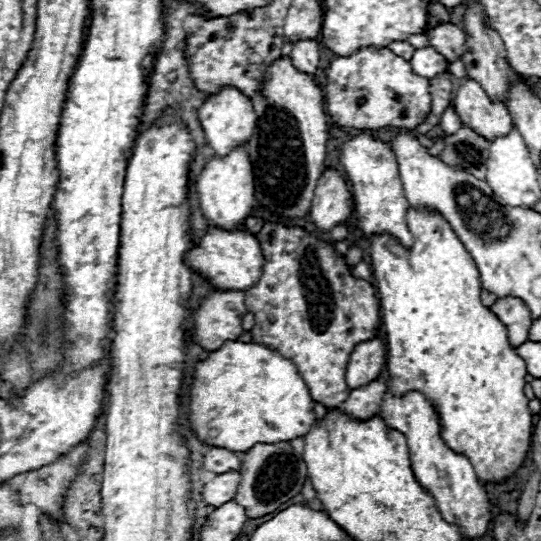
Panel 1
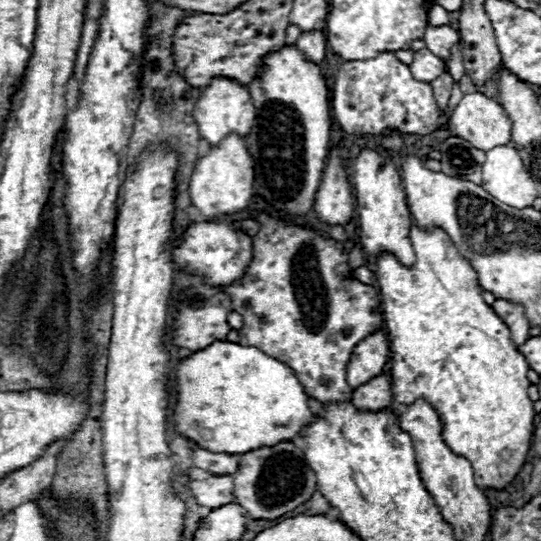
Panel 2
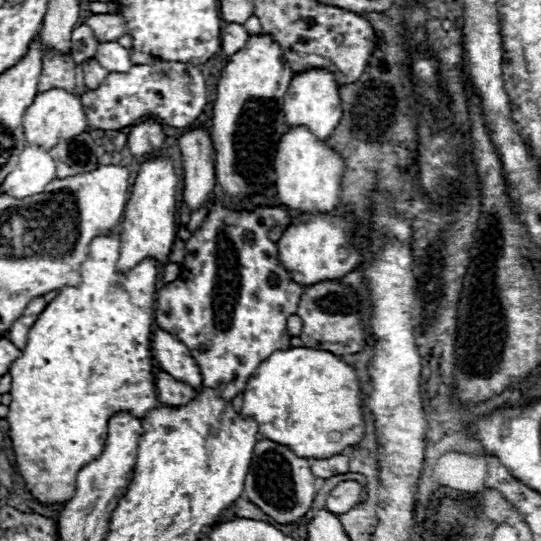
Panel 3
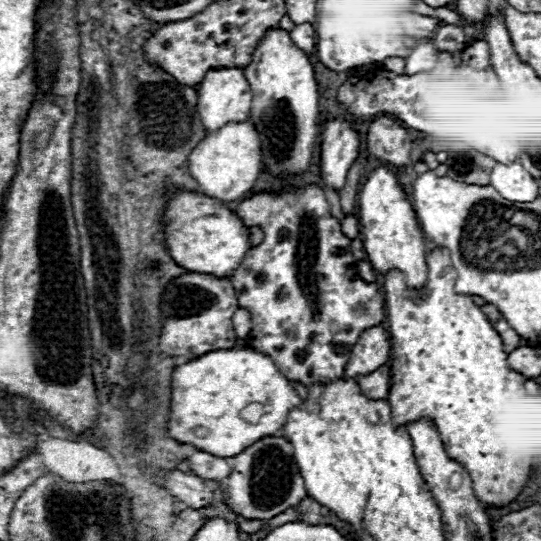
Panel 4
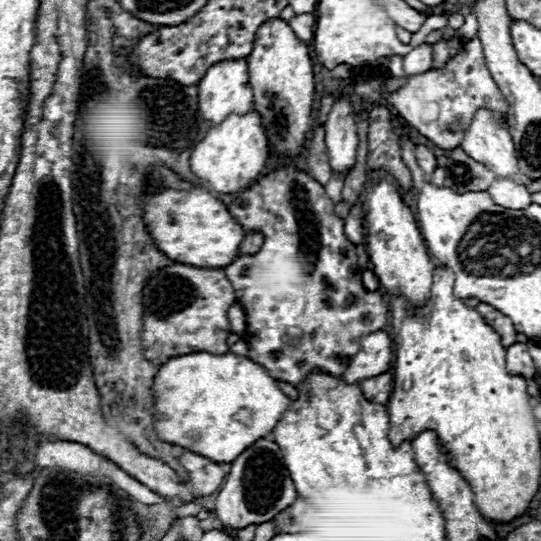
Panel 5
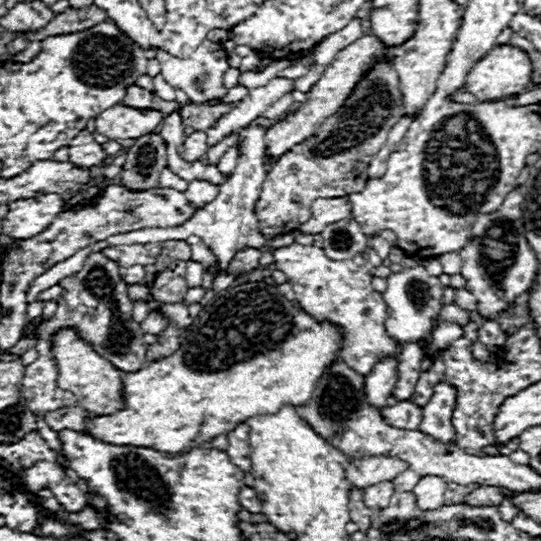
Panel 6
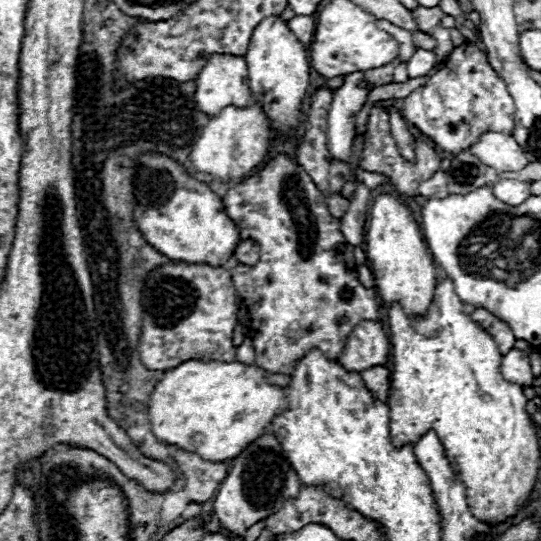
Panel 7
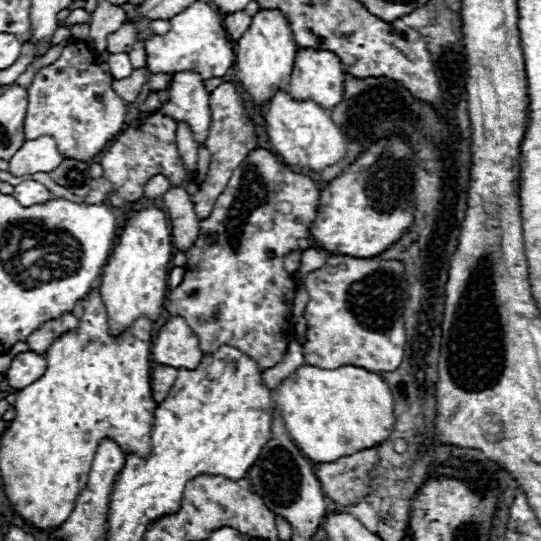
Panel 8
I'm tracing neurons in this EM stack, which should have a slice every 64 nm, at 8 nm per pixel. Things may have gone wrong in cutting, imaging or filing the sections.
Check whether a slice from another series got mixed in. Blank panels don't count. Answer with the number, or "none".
6

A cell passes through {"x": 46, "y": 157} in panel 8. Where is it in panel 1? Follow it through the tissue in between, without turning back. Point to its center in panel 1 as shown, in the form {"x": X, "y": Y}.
{"x": 472, "y": 106}

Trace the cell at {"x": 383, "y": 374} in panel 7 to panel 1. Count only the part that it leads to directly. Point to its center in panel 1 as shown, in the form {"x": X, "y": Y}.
{"x": 364, "y": 403}

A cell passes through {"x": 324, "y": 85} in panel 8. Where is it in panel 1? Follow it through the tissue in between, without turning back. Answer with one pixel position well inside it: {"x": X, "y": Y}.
{"x": 228, "y": 119}

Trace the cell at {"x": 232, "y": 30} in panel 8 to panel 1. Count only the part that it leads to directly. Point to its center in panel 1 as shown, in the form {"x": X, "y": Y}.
{"x": 305, "y": 55}

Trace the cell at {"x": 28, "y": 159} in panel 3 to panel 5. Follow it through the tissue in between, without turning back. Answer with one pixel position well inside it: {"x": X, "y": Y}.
{"x": 505, "y": 192}

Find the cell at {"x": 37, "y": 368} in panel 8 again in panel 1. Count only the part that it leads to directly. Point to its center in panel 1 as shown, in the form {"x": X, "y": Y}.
{"x": 539, "y": 357}

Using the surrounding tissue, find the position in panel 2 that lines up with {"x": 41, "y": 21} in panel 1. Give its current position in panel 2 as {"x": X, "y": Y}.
{"x": 44, "y": 12}

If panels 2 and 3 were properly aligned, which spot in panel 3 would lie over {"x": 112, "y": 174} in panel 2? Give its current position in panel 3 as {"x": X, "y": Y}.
{"x": 426, "y": 177}

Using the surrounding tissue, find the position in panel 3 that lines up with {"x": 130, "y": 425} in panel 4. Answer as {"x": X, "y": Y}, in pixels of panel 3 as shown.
{"x": 408, "y": 428}

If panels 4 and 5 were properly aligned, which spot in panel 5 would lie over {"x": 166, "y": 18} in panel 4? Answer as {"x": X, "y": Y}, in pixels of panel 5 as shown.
{"x": 170, "y": 21}

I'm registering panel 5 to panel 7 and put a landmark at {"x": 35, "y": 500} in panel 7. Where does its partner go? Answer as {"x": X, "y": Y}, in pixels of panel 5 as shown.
{"x": 35, "y": 502}

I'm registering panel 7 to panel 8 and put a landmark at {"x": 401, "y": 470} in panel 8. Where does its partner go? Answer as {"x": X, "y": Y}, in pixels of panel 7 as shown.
{"x": 139, "y": 470}

